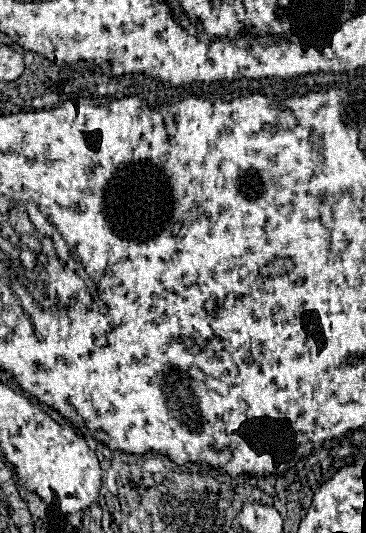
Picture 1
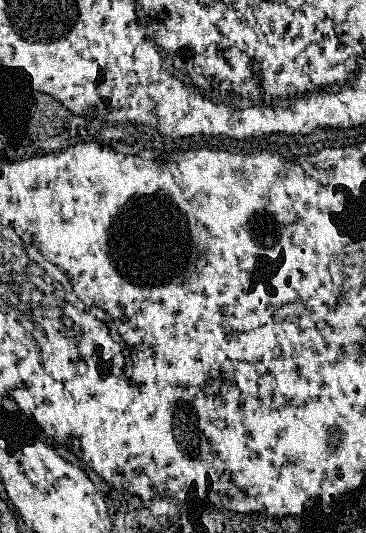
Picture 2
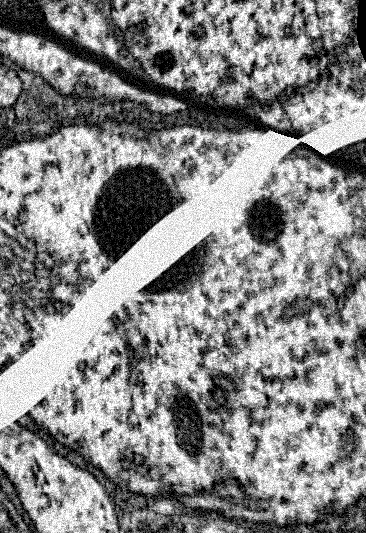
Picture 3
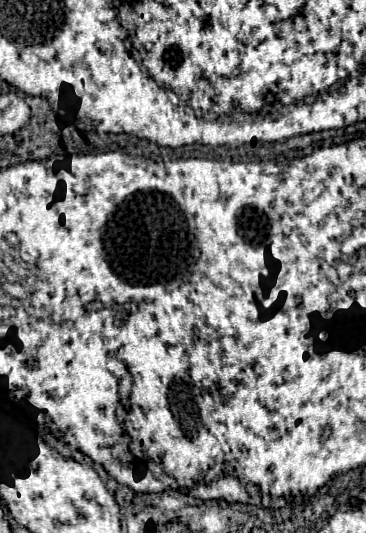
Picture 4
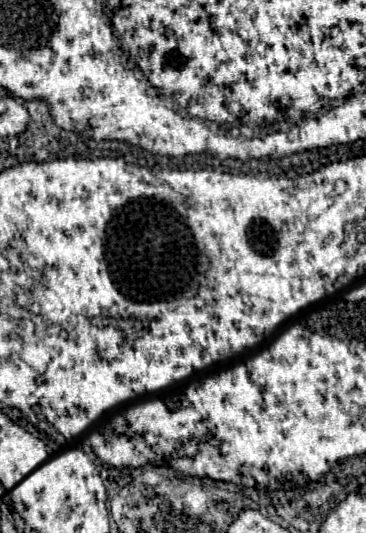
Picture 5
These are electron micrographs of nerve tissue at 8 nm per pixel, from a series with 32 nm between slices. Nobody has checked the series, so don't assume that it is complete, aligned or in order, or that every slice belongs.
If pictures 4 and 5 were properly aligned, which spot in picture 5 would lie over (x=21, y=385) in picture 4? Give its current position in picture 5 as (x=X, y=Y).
(x=31, y=400)

